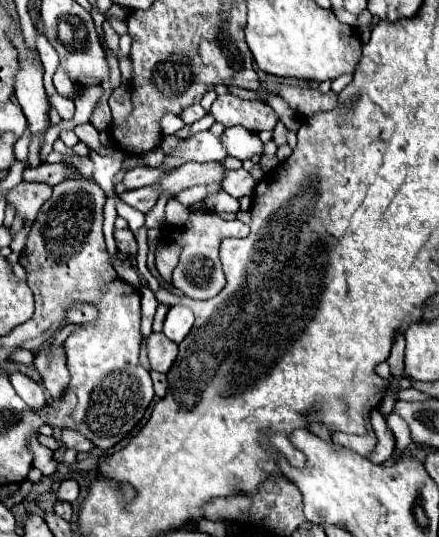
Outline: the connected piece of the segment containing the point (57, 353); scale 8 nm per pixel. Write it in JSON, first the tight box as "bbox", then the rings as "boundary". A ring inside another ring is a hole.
{"bbox":[34,344,70,398],"boundary":[[[58,344],[58,346],[40,350],[34,358],[34,366],[38,368],[38,372],[42,376],[42,384],[44,384],[46,392],[52,398],[58,398],[70,380],[66,360],[64,360],[64,346]]]}

